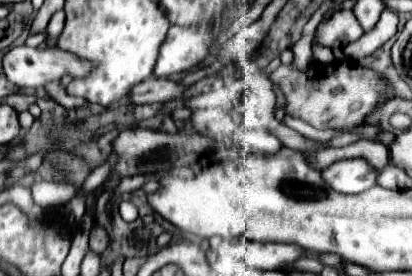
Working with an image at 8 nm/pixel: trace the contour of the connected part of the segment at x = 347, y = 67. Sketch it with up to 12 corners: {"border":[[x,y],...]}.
{"border":[[355,62],[279,66],[287,114],[355,130],[391,88]]}

